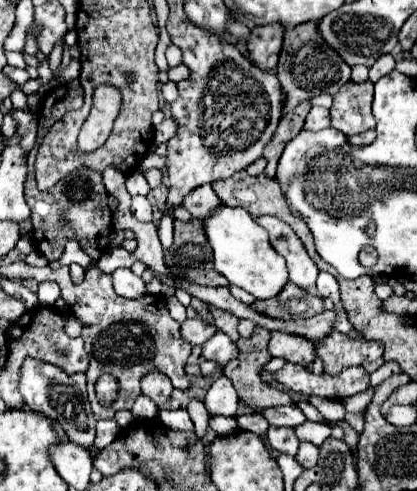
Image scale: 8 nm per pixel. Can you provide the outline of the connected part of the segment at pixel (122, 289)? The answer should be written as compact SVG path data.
M116 269L112 273L112 279L114 279L114 291L120 295L120 297L126 297L126 299L138 299L146 293L146 287L144 287L144 281L142 277L134 275L130 269Z

